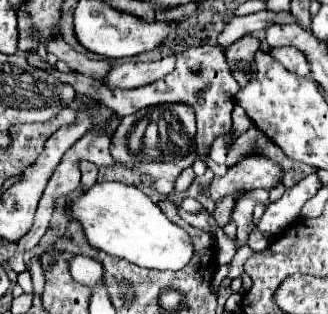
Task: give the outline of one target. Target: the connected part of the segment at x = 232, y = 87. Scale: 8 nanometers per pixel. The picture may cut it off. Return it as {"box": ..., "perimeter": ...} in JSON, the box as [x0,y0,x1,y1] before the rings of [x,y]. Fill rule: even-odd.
{"box":[28,44,240,160],"perimeter":[[[212,44],[194,46],[184,52],[178,52],[176,54],[176,68],[170,74],[166,74],[164,78],[160,78],[148,86],[136,88],[136,90],[110,90],[102,84],[102,80],[88,80],[88,76],[80,76],[80,74],[60,74],[56,70],[56,66],[42,64],[38,54],[28,54],[28,60],[32,66],[44,68],[52,76],[76,86],[78,94],[88,94],[88,96],[98,98],[104,106],[114,110],[118,116],[128,116],[140,108],[158,106],[158,104],[188,104],[188,106],[192,106],[196,112],[196,124],[198,124],[196,152],[198,152],[200,160],[206,160],[206,156],[212,148],[212,142],[218,136],[230,132],[230,128],[232,128],[232,110],[236,106],[236,94],[238,94],[240,86],[236,84],[236,80],[228,72],[228,64],[224,60],[224,54]],[[194,68],[200,68],[200,72],[194,74]]]}

